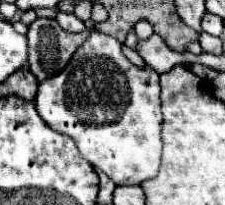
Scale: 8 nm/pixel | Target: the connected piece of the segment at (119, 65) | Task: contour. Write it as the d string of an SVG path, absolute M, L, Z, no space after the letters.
M91 31L91 37L75 51L69 65L61 73L57 73L51 79L45 79L43 83L39 83L39 91L37 91L37 97L35 97L35 107L37 107L37 113L41 115L41 119L49 127L53 127L53 131L59 131L59 133L71 137L77 143L81 157L87 159L93 165L93 169L103 171L115 185L141 185L145 179L151 179L153 175L157 175L159 163L161 163L161 123L163 123L163 119L161 119L161 99L159 99L159 75L151 67L143 67L143 69L135 67L123 55L121 43L115 37L111 37L107 33L101 33L101 31Z

